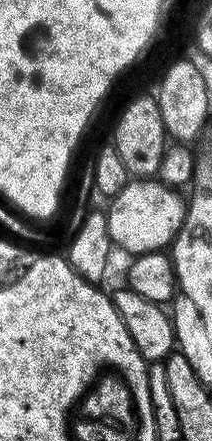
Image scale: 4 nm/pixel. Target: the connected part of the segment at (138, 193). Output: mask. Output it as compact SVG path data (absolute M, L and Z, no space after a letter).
M158 179L127 180L125 187L109 202L110 209L106 213L111 242L115 246L123 245L130 255L165 250L186 218L186 205L178 193L177 188L163 185Z

